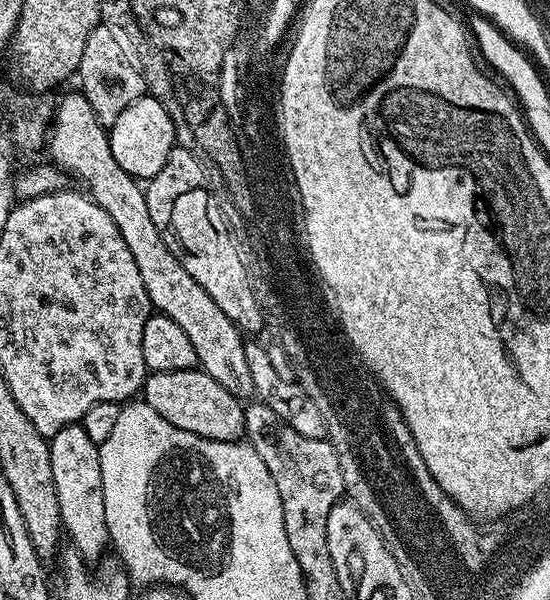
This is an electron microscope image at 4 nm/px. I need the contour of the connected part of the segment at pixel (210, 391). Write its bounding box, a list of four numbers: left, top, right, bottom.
[143,368,245,441]

